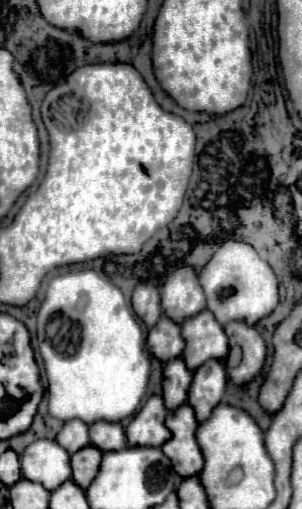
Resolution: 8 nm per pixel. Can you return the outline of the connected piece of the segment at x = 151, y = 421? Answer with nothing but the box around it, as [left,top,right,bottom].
[126,396,170,446]

